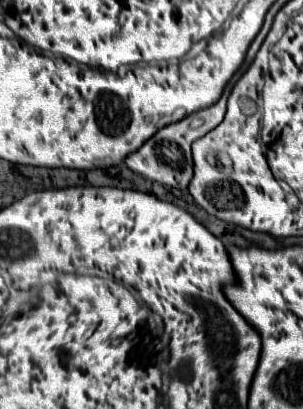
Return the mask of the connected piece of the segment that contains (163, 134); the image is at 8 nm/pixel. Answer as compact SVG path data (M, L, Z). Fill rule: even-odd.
M227 94L217 104L209 106L205 110L199 110L197 114L191 114L191 116L187 116L187 118L175 122L175 124L169 124L169 126L157 130L137 152L133 152L131 156L125 158L125 164L133 172L137 172L137 174L141 174L141 176L145 176L145 178L149 178L153 182L159 182L159 184L165 184L165 186L173 186L173 188L185 190L189 186L191 178L193 178L191 144L197 138L205 136L209 130L213 130L215 126L221 124L221 120L225 116L225 102L227 102ZM197 118L201 120L201 124L199 126L193 126L193 120L197 120Z

